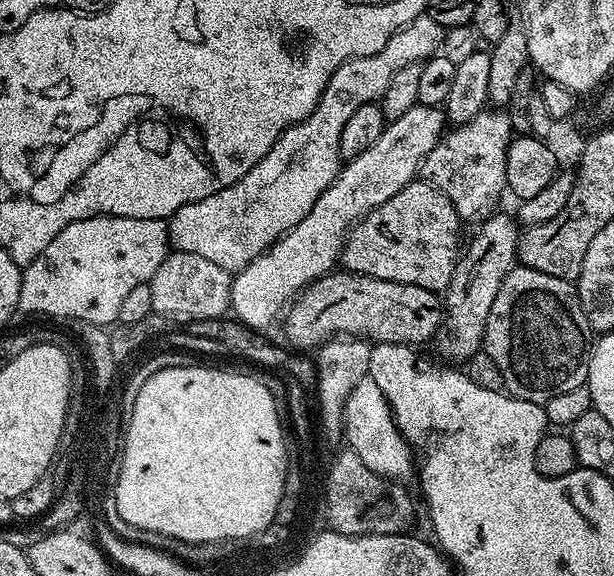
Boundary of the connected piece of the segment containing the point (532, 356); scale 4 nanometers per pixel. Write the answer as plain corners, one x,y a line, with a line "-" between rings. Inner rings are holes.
516,265
505,276
493,308
489,308
487,326
483,330
482,349
493,358
503,377
503,390
514,398
546,404
557,392
570,392
571,389
584,385
589,368
589,338
591,325
579,302
576,287
557,276
537,272
528,266

